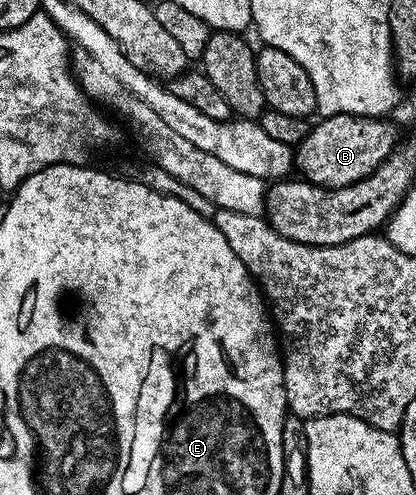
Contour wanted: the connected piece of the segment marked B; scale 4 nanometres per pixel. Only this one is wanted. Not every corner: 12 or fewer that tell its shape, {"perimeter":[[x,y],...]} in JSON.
{"perimeter":[[320,117],[294,149],[295,172],[337,189],[398,145],[388,119]]}

